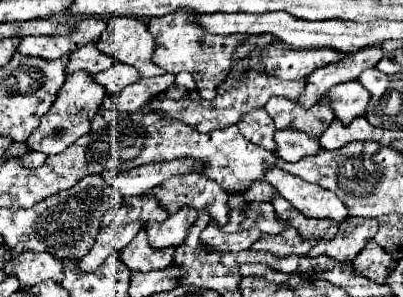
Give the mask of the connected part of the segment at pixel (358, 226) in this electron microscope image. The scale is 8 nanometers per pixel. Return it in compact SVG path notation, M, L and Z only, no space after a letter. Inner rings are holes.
M352 218L340 222L340 232L332 240L320 240L308 256L326 254L338 262L354 260L354 256L364 248L364 244L374 238L378 232L378 220L376 218Z

